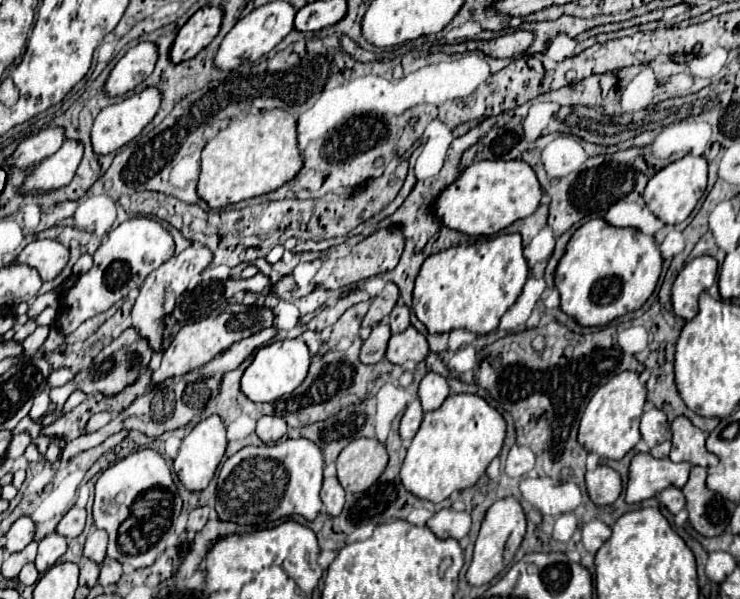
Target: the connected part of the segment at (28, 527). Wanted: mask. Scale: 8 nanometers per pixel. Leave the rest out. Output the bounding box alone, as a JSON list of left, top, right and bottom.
[6,517,36,553]

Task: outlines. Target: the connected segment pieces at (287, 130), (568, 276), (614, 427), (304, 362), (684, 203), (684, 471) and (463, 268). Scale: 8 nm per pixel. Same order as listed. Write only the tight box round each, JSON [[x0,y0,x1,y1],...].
[[198,109,304,209],[556,219,662,327],[578,371,646,461],[242,339,310,401],[644,155,708,225],[626,453,690,503],[414,235,528,335]]

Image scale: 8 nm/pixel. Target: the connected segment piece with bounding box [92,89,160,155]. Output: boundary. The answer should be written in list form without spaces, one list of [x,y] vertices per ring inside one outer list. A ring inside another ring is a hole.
[[[144,89],[142,93],[134,93],[132,97],[126,97],[120,103],[104,107],[92,125],[92,149],[94,149],[94,153],[108,155],[108,153],[120,149],[122,145],[126,145],[128,141],[132,141],[152,121],[158,107],[160,107],[158,89]]]

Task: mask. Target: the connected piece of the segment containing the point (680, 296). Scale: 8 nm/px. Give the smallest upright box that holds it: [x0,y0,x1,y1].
[672,257,718,321]

